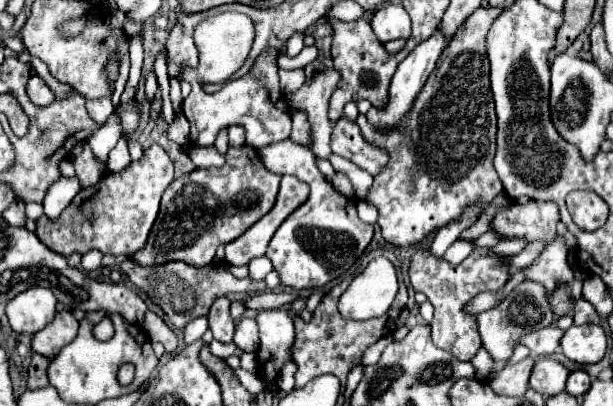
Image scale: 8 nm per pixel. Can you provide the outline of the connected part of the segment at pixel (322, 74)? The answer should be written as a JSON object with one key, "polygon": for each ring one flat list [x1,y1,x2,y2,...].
{"polygon":[[319,62,311,64,313,74,306,74,306,80,303,88,299,88,293,94,287,94,285,100,289,106,305,110,313,128,313,144,311,150,315,152,317,158,329,160,331,156,331,130,333,122,327,118,327,106,329,98,339,82,339,74,335,70,323,68]]}

